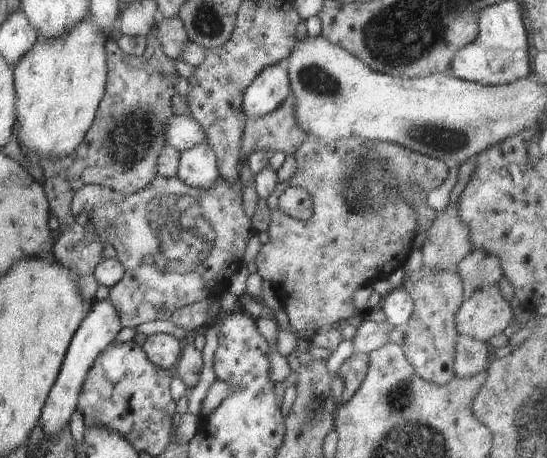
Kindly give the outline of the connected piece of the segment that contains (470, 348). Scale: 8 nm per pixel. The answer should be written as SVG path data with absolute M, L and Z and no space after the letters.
M458 335L453 363L456 376L470 379L484 372L491 360L492 349L489 343L472 339L468 335Z

